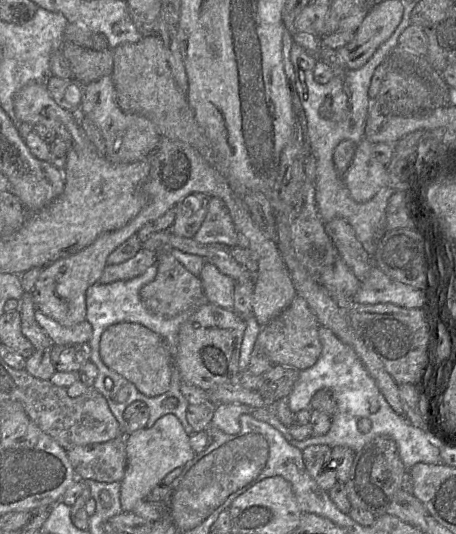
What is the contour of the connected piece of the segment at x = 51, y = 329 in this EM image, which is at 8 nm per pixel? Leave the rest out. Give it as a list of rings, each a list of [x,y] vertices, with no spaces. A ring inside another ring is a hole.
[[[38,310],[35,313],[35,319],[53,345],[89,342],[93,333],[92,325],[86,319],[73,326],[63,326]]]

